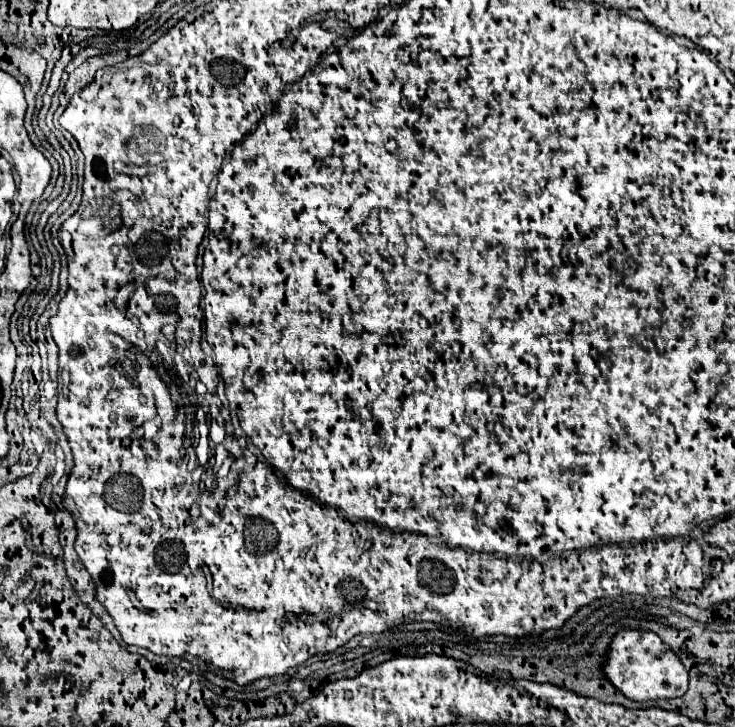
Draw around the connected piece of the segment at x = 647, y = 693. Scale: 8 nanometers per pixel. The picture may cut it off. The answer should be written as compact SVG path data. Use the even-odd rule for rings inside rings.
M625 628L613 636L605 654L603 674L619 692L635 702L677 698L683 696L689 686L689 674L677 654L655 632L639 628Z

